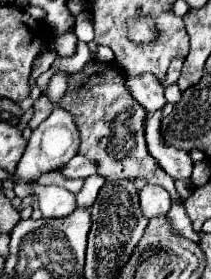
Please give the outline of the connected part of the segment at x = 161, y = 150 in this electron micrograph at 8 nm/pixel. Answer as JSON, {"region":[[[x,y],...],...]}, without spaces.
{"region":[[[154,112],[154,116],[150,114],[146,118],[146,142],[148,142],[148,150],[150,154],[156,158],[156,162],[162,166],[162,170],[172,176],[174,180],[182,178],[188,180],[192,176],[192,168],[194,162],[190,158],[188,152],[184,150],[176,150],[174,146],[168,146],[162,136],[160,136],[160,120],[162,120],[162,112]]]}

